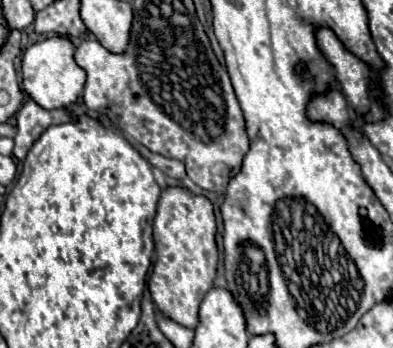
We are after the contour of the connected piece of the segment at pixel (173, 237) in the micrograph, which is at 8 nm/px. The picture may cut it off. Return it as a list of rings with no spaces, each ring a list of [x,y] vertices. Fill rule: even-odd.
[[[166,189],[158,201],[158,213],[154,217],[154,241],[156,263],[148,281],[150,295],[164,317],[182,327],[196,329],[200,301],[214,285],[218,267],[216,219],[212,203],[202,195],[190,193],[188,189]]]

